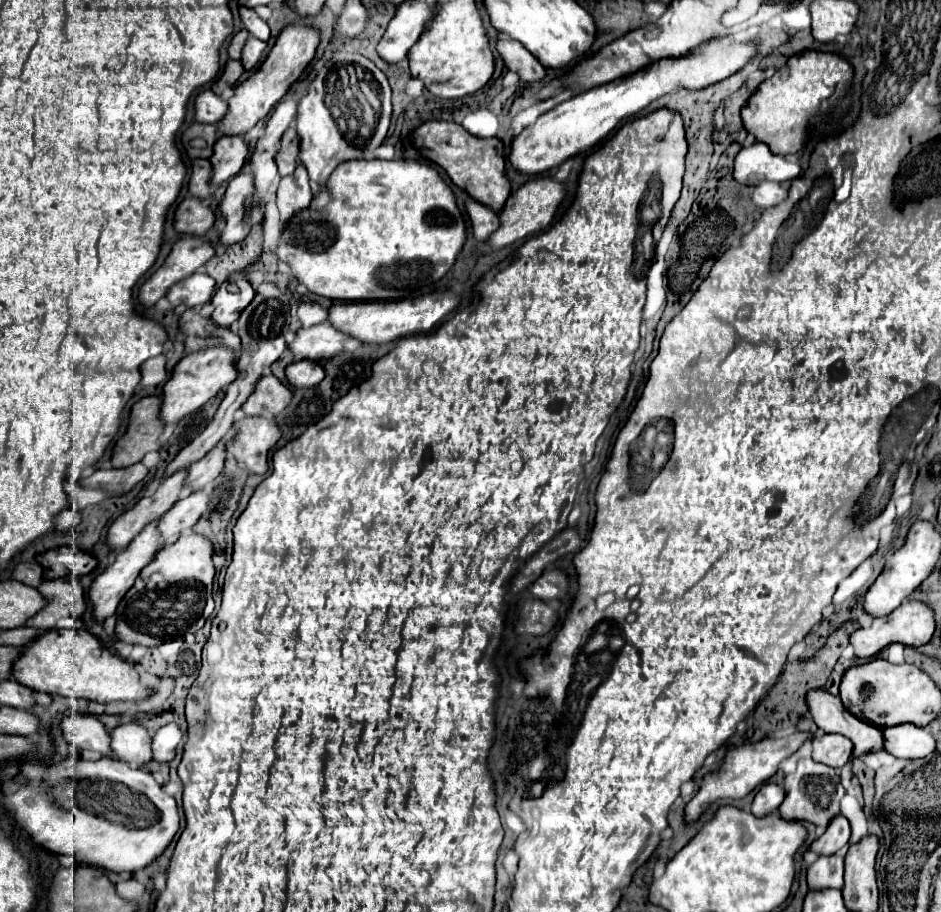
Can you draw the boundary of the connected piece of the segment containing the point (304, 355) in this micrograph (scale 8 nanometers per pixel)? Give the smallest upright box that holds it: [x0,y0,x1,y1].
[288,321,348,361]

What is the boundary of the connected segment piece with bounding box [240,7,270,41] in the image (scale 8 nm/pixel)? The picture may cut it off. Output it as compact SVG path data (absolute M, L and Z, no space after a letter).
M240 7L240 19L244 23L244 27L248 29L250 35L254 35L260 41L268 41L270 37L270 27L266 25L266 21L262 21L252 9L248 7Z

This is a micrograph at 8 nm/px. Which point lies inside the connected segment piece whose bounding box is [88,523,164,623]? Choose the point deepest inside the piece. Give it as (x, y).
(110, 586)

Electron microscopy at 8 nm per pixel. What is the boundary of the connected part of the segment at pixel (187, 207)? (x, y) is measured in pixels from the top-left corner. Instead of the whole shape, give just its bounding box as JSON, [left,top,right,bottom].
[174,197,214,235]

